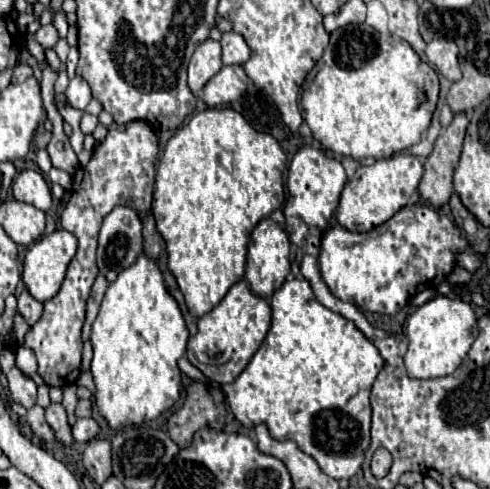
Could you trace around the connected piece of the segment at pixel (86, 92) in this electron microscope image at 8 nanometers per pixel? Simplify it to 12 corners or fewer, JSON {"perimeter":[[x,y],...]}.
{"perimeter":[[80,77],[70,81],[64,97],[70,107],[84,111],[92,91]]}

